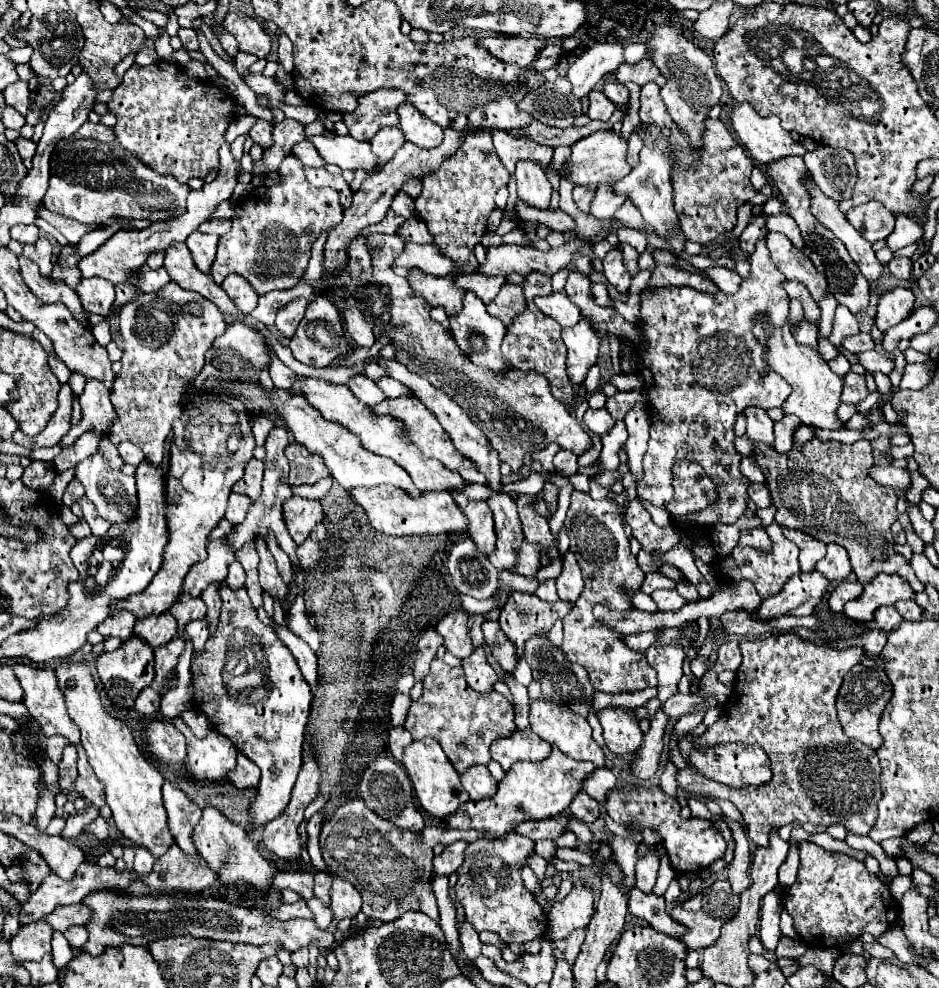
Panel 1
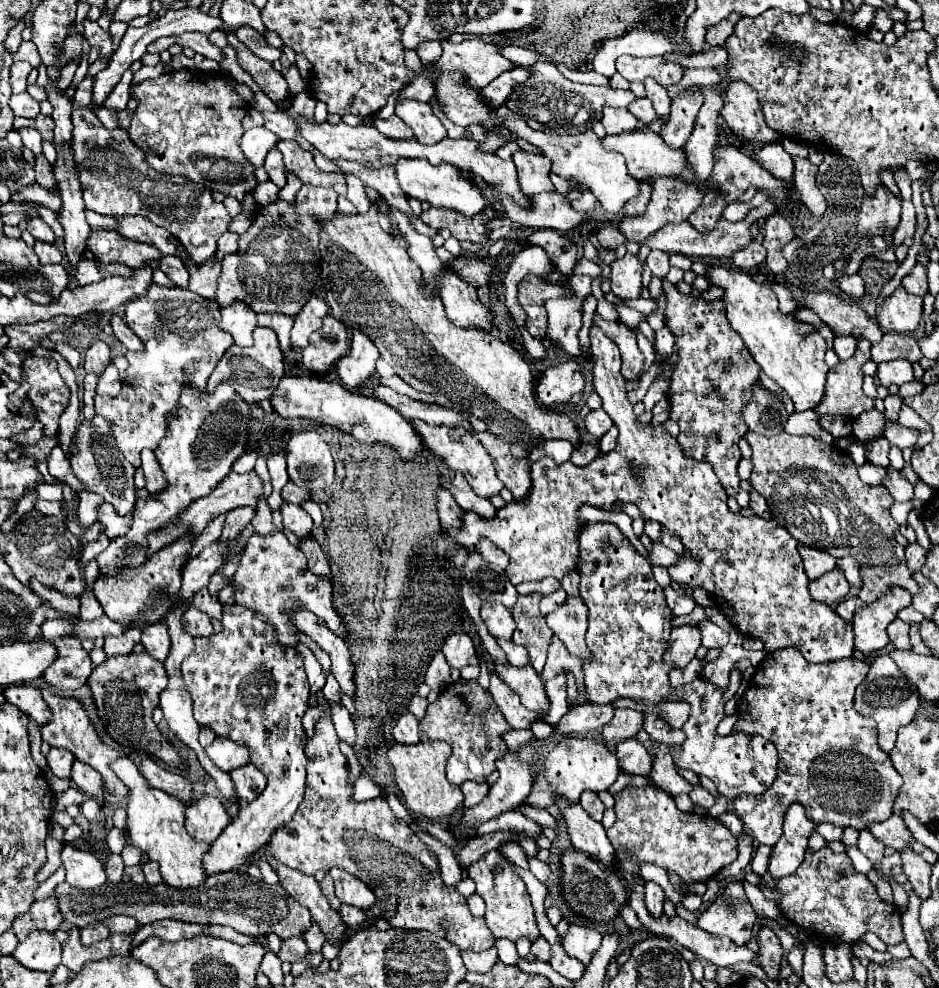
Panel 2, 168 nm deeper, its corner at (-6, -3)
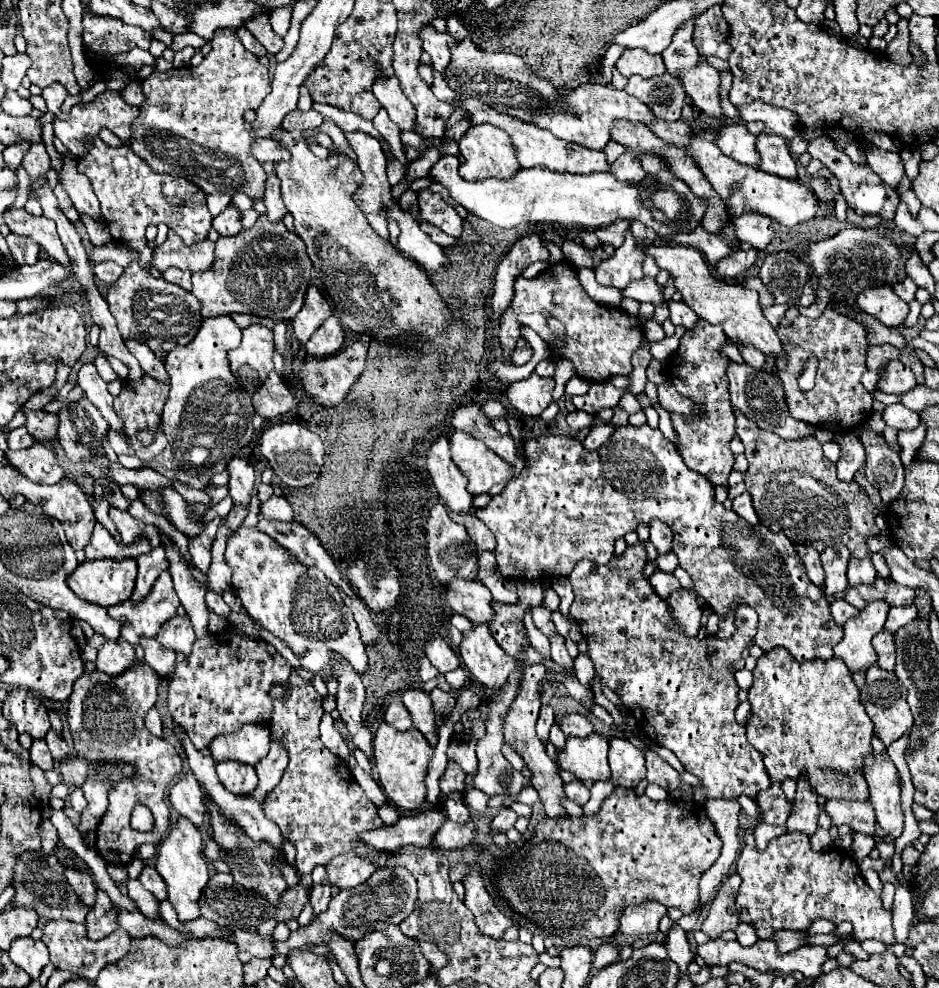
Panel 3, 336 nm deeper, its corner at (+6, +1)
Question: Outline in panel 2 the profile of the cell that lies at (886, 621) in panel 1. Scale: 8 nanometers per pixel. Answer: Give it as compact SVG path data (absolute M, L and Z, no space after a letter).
M894 619L894 621L888 625L888 637L890 637L890 643L894 643L896 649L910 649L908 629L910 629L910 625L904 623L902 619Z

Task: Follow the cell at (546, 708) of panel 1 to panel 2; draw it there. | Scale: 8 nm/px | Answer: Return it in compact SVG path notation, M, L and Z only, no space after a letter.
M494 665L494 671L508 683L512 691L520 695L520 701L530 711L540 711L540 721L546 721L544 715L548 713L548 695L544 691L544 683L538 673L528 667L512 667L512 665Z

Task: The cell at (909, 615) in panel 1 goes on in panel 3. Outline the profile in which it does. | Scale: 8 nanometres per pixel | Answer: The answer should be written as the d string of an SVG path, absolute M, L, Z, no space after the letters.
M910 605L910 607L890 607L884 631L896 633L900 627L908 625L914 619L916 619L916 607L914 605Z

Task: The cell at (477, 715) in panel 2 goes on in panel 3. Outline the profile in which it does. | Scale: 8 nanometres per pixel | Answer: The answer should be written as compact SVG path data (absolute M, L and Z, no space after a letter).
M448 763L444 775L440 777L440 791L444 795L454 793L454 791L464 791L464 787L466 787L464 779L466 779L466 773L456 763Z

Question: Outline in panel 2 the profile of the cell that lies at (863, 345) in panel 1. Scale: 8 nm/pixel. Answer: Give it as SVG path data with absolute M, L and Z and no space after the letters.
M884 333L882 341L872 345L872 361L882 363L890 359L908 359L908 361L920 361L922 353L912 335L896 335L896 333Z

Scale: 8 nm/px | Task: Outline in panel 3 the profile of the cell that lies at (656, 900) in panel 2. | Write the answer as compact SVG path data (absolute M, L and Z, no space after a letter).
M644 903L644 905L632 905L626 907L620 919L620 931L626 935L652 935L658 931L660 919L666 915L664 905L660 903Z

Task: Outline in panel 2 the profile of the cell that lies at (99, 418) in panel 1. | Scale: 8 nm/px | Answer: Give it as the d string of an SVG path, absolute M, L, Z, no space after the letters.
M110 365L110 367L104 371L104 375L100 377L98 387L96 387L96 393L114 397L114 395L120 393L120 387L122 387L122 379L120 379L120 375L118 375L118 369L116 369L114 365Z

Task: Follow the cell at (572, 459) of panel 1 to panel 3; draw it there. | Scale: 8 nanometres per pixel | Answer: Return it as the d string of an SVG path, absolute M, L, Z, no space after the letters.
M598 423L598 425L594 425L592 431L590 431L590 435L584 439L584 449L586 449L586 451L596 451L602 443L608 441L608 437L612 435L612 431L614 431L614 427L608 425L608 423Z

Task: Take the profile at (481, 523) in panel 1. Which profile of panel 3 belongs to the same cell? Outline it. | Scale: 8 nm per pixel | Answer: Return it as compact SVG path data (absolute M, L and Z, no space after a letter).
M438 435L436 443L428 449L426 469L434 481L440 497L452 511L456 511L456 513L470 511L472 495L466 491L468 477L452 461L446 435Z

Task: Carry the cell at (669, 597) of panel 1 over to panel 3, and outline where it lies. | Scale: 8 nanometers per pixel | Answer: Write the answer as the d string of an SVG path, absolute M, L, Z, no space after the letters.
M654 571L654 575L650 577L650 583L652 587L656 589L656 593L662 597L662 599L668 599L668 595L676 589L680 589L680 583L678 579L672 575L672 573L664 573L664 571Z

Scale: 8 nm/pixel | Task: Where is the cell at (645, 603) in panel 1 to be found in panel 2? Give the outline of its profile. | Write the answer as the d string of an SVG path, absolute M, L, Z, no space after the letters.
M698 621L694 625L700 631L700 645L704 645L706 649L714 649L714 647L722 649L728 643L728 633L722 627L714 625L712 621Z

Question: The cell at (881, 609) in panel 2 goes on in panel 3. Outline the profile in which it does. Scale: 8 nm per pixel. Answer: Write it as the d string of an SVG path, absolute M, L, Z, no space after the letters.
M874 601L860 611L858 617L844 623L844 637L834 647L834 655L846 663L850 673L868 671L876 663L872 637L882 631L888 615L886 601Z

